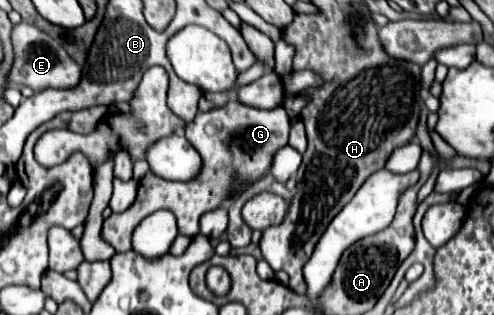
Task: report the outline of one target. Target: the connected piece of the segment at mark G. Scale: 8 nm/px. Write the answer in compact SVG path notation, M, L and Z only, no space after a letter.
M229 100L221 108L213 108L209 112L197 112L195 120L185 126L187 140L201 152L203 168L197 178L191 182L171 182L165 178L147 172L137 190L135 202L119 214L111 214L103 222L103 238L117 248L117 252L131 250L131 232L143 216L165 208L177 216L179 234L189 238L199 234L199 216L219 208L219 204L231 194L235 184L251 184L255 178L267 174L273 154L287 144L291 120L283 108L259 110L245 104L237 104L237 100Z

